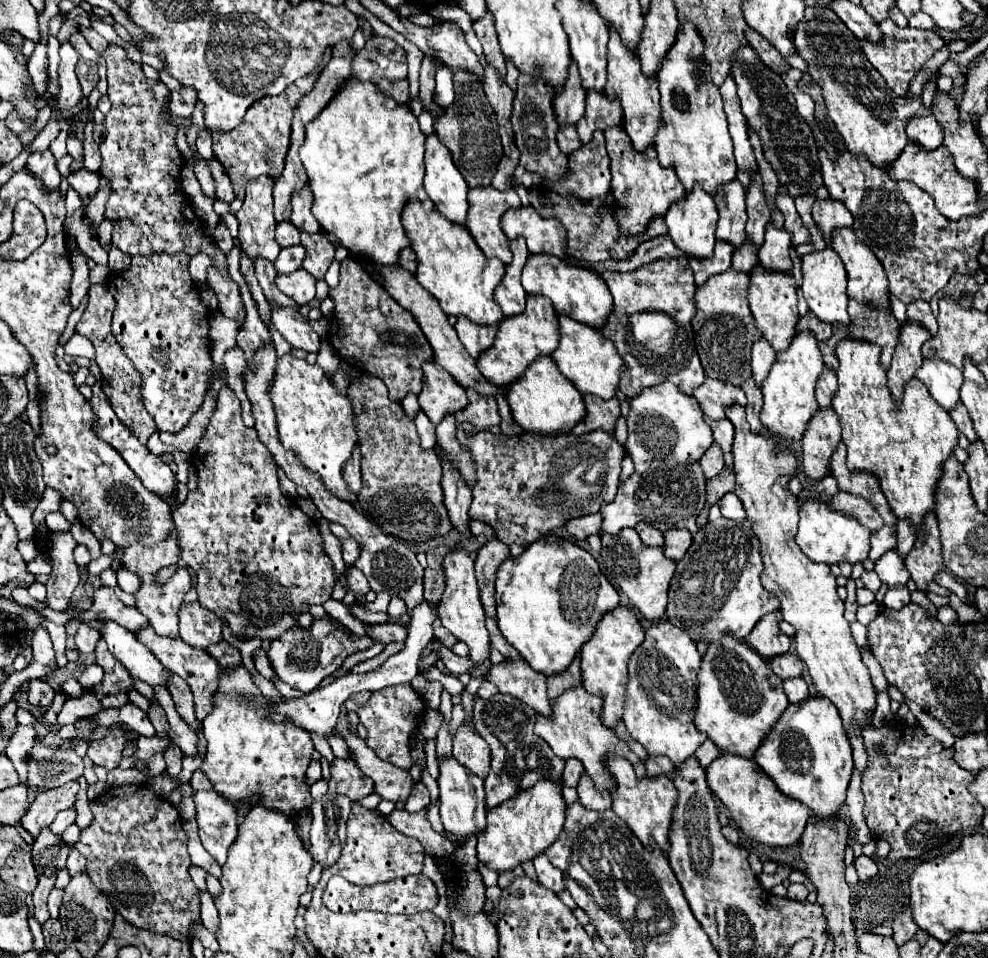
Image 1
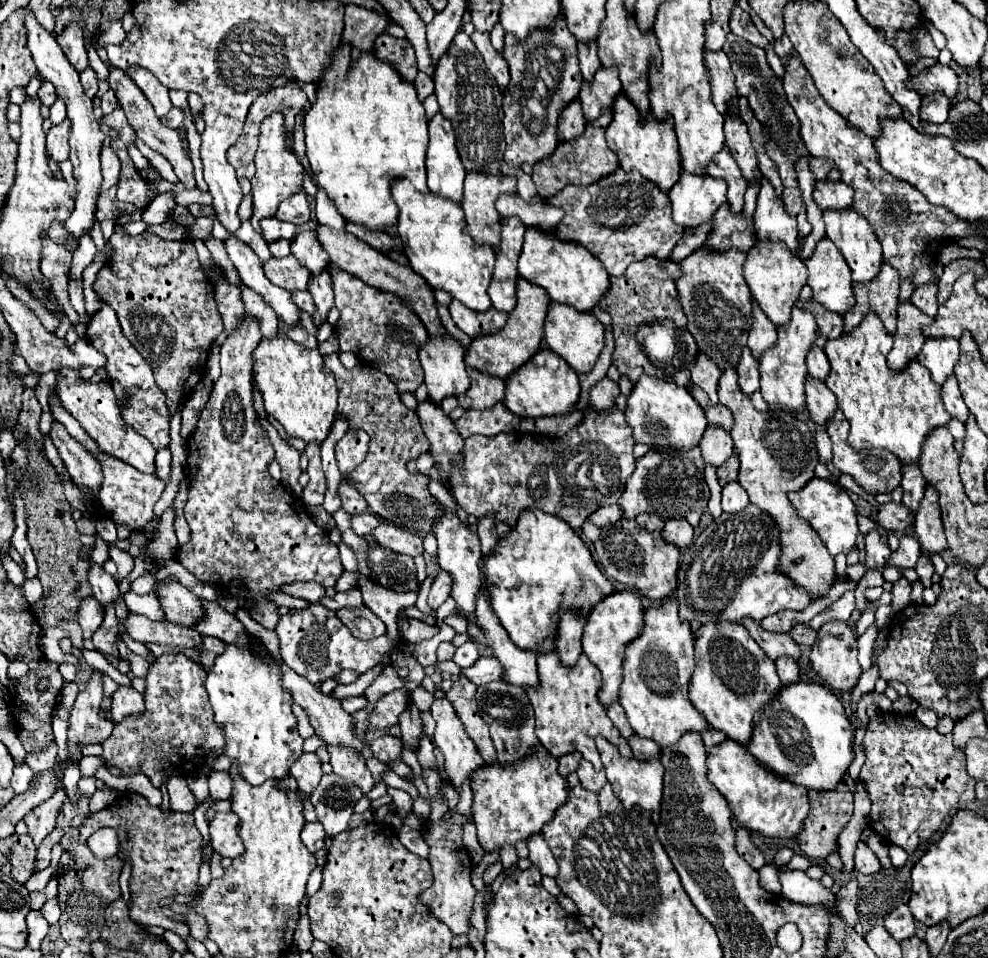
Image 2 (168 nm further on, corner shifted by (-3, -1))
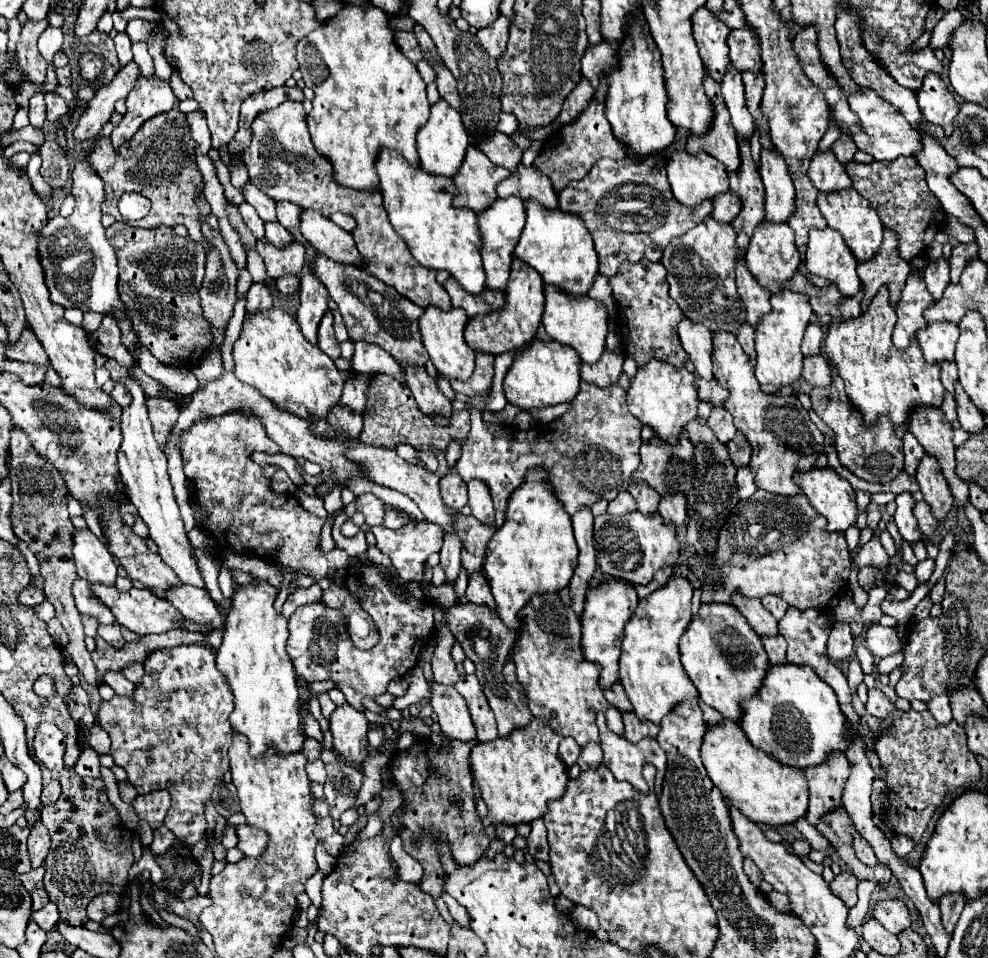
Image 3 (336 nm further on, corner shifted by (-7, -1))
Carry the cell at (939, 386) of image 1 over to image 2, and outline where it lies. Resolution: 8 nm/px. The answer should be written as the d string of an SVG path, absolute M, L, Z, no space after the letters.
M926 340L918 354L918 362L930 370L936 384L944 384L946 378L954 374L958 352L958 340Z

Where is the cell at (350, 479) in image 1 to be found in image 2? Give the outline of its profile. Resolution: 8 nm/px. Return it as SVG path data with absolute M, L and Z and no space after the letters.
M348 430L342 440L336 444L336 460L342 476L352 472L366 456L368 452L368 442L370 436L364 430Z

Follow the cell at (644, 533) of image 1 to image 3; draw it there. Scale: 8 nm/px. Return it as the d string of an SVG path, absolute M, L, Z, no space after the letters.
M630 484L628 492L634 496L636 504L638 504L638 512L642 512L644 516L652 516L658 512L658 502L660 496L656 496L656 492L652 492L652 488L648 488L646 484Z

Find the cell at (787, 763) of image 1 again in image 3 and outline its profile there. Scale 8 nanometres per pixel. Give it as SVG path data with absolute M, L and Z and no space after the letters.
M794 664L768 668L768 678L764 680L758 696L744 702L744 720L740 722L740 726L754 748L774 756L780 764L794 766L794 768L818 766L826 762L832 752L846 752L848 740L850 740L848 720L844 718L844 712L840 710L834 690L824 680L820 680L812 668L794 666Z

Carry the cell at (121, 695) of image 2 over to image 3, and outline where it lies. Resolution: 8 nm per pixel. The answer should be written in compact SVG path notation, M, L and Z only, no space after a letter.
M108 672L104 676L104 682L118 694L118 696L132 696L134 694L134 684L130 680L124 678L124 674L118 674L118 672Z

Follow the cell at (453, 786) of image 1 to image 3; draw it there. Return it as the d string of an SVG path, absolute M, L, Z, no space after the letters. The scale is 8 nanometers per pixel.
M432 686L432 698L430 704L434 708L434 714L438 716L438 724L442 732L454 740L460 742L474 742L478 744L474 724L470 720L468 708L464 698L454 690L454 686Z

